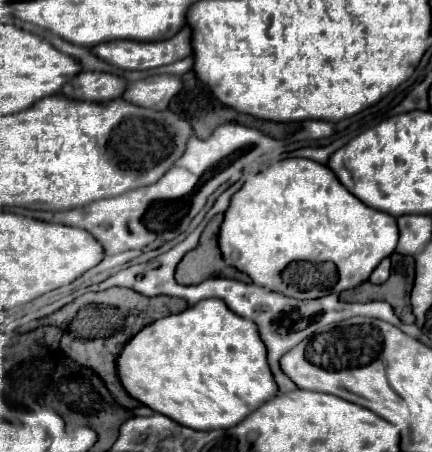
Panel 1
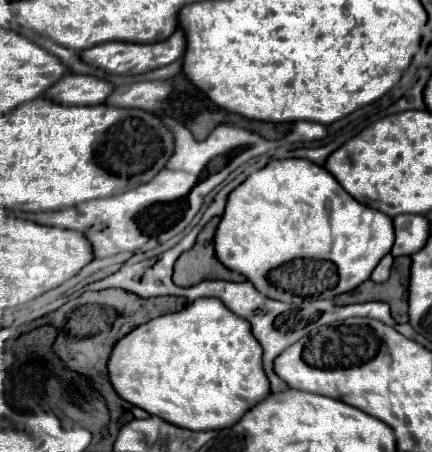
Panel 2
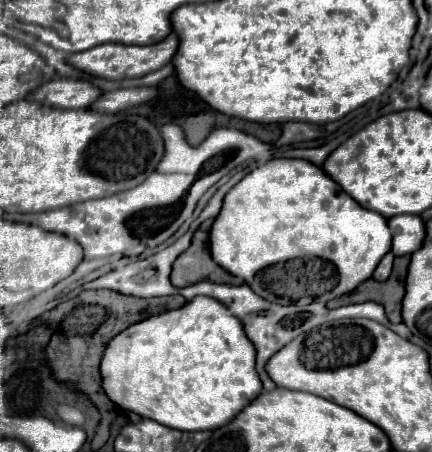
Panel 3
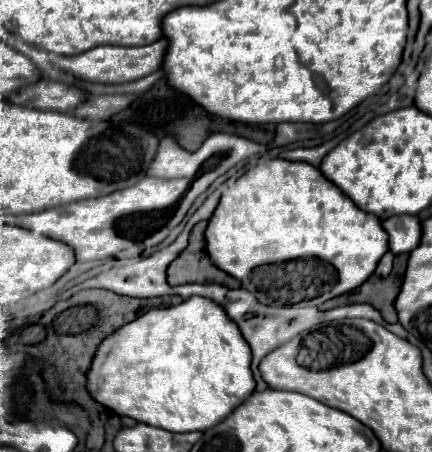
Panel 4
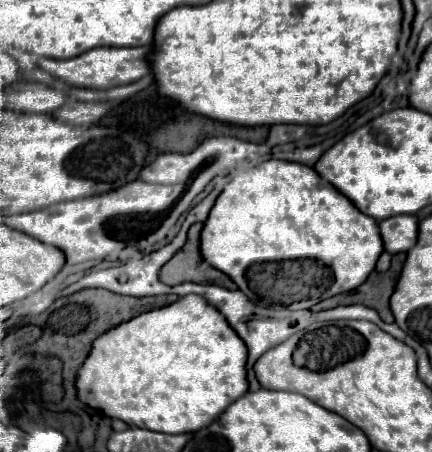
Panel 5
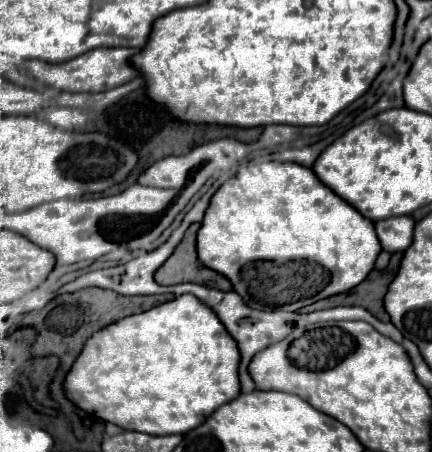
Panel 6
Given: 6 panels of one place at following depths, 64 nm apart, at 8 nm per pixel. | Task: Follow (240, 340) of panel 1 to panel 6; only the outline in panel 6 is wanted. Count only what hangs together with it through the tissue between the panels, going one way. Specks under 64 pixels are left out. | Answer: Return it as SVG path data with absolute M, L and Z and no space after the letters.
M182 294L152 310L122 318L88 338L84 352L66 376L66 390L70 400L104 422L114 422L126 430L148 432L154 436L186 434L204 424L216 408L228 404L228 400L234 400L240 394L238 364L240 348L222 326L216 312L196 296Z

